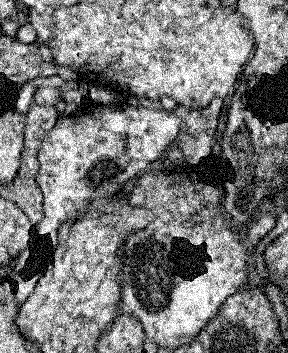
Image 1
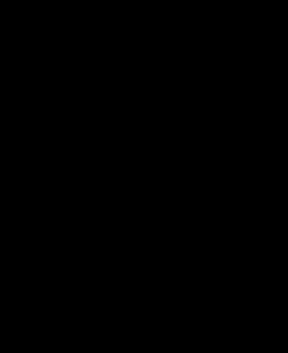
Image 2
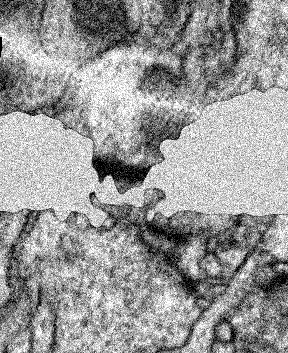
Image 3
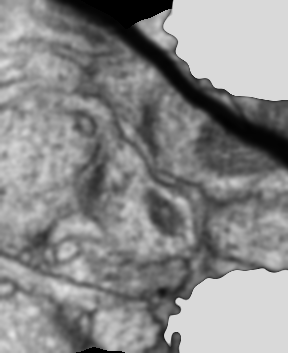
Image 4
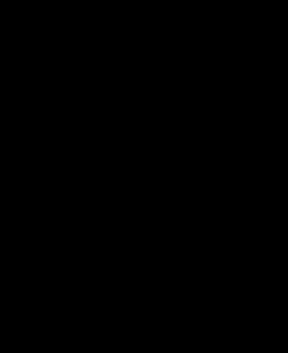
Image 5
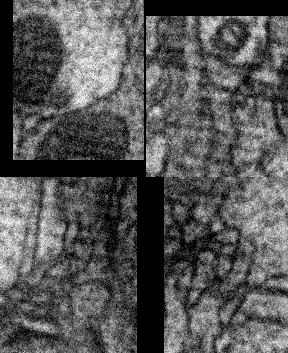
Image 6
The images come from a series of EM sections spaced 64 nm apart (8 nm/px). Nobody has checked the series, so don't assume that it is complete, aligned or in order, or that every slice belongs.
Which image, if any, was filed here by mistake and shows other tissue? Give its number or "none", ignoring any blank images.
none

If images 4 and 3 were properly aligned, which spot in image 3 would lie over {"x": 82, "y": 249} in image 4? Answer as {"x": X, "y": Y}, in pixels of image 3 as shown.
{"x": 212, "y": 251}

